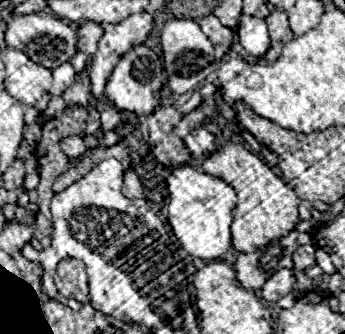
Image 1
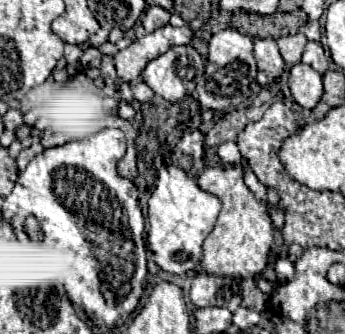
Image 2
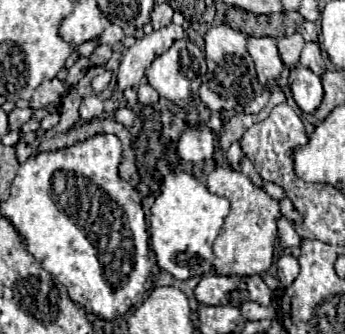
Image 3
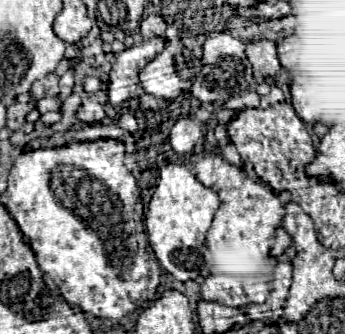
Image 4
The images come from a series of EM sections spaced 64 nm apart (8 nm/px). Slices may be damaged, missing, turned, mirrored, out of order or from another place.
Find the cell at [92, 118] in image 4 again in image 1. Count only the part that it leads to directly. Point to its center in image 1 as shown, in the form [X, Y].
[74, 147]

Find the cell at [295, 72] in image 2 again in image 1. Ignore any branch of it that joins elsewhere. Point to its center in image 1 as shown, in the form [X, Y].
[253, 34]

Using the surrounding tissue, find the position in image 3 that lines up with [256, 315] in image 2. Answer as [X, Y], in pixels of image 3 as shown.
[264, 314]

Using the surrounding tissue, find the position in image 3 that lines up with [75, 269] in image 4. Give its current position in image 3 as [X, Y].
[78, 271]

